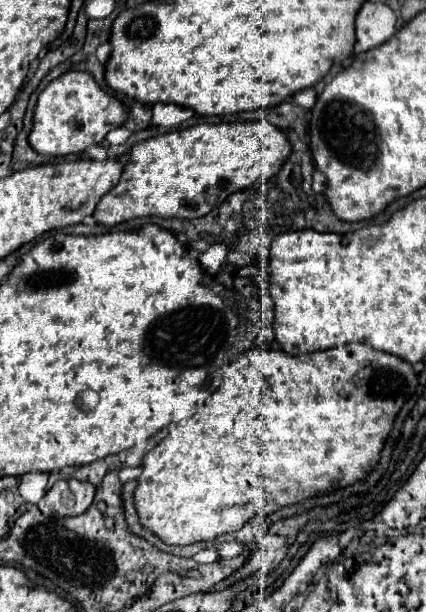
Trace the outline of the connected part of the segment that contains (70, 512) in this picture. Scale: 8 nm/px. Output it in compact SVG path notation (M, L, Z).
M58 480L38 502L38 508L44 516L78 516L92 504L94 492L90 482Z

